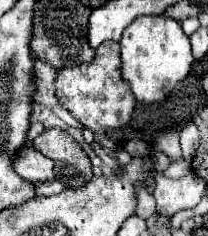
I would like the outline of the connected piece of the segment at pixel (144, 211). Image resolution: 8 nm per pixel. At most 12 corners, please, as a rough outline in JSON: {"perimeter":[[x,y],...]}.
{"perimeter":[[146,185],[138,191],[136,213],[144,219],[154,215],[154,197]]}

